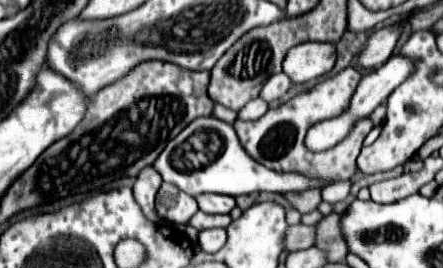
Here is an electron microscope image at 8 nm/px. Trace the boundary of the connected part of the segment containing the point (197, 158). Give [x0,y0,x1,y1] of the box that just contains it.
[154,115,314,195]

